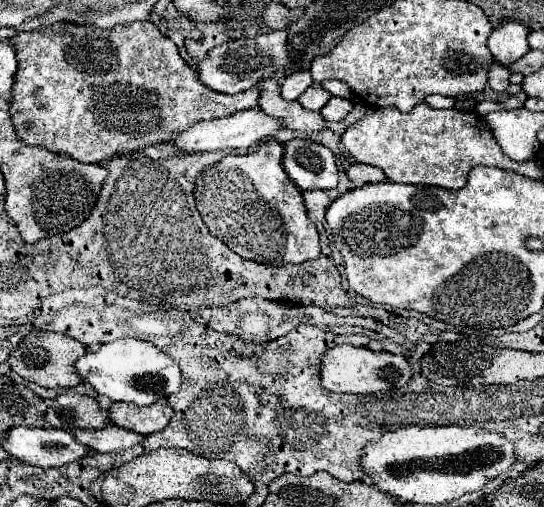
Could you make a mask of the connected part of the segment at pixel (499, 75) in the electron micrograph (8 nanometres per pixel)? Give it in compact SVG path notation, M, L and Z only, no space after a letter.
M494 60L492 66L490 66L490 78L488 78L490 88L492 88L494 92L506 92L508 84L510 84L510 82L508 82L508 76L510 76L510 70Z

